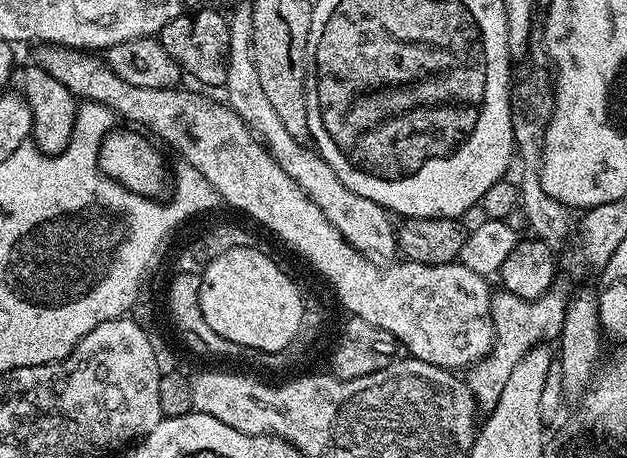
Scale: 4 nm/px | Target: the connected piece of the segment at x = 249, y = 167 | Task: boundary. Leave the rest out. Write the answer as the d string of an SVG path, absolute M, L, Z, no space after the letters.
M40 43L35 52L33 64L43 68L62 86L68 88L80 101L92 100L104 104L118 117L132 120L140 129L148 128L152 137L160 136L171 147L183 155L182 159L193 165L204 178L215 187L215 195L231 208L252 216L259 224L264 224L271 232L276 232L295 252L300 252L325 279L331 283L335 296L351 311L352 317L364 320L374 328L389 330L399 339L399 343L414 359L424 360L442 368L466 370L491 353L495 341L495 326L491 317L492 289L487 289L488 281L473 270L458 262L454 264L422 264L416 260L404 259L403 264L395 264L382 272L374 259L368 258L352 248L342 233L331 224L325 213L319 209L297 184L278 165L267 150L266 145L256 136L232 108L226 103L218 104L199 92L182 92L182 87L146 88L131 86L107 65L106 59L97 57L87 50L67 48L61 44Z

